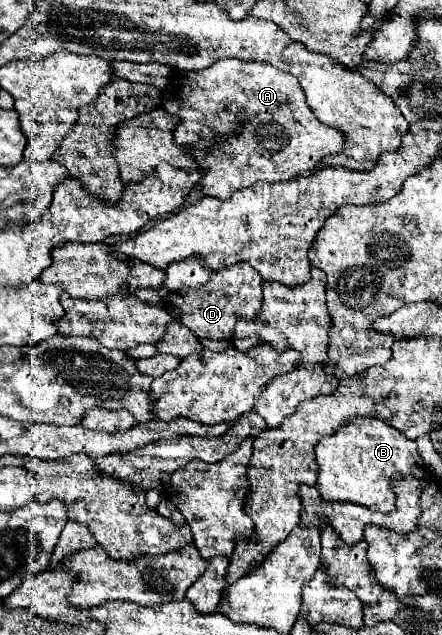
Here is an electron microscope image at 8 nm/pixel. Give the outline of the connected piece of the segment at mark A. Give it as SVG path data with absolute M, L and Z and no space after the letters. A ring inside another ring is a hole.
M221 59L221 61L217 61L217 63L213 63L211 67L207 67L207 69L201 69L201 71L191 71L191 73L185 73L185 75L181 75L179 77L179 81L177 83L173 83L165 93L163 93L163 109L167 111L167 113L173 113L173 115L177 115L181 121L179 121L179 125L177 125L177 129L175 129L175 143L177 145L193 145L193 143L197 143L199 139L215 139L217 143L213 145L213 147L209 147L207 149L207 153L195 153L197 155L197 161L201 163L201 165L205 165L207 167L207 171L203 173L203 177L201 177L201 187L203 187L203 193L205 195L209 195L209 197L219 197L219 199L229 199L235 191L239 191L239 189L243 189L243 187L249 187L249 185L253 185L253 183L257 183L257 181L267 181L267 183L277 183L277 181L289 181L291 177L297 177L299 173L303 173L303 171L311 171L311 169L315 169L317 167L317 163L325 157L325 155L335 155L335 153L341 153L343 151L343 143L345 143L345 135L339 131L339 129L333 129L333 127L327 127L327 125L323 125L323 123L319 123L317 119L315 119L315 115L313 115L313 111L309 109L309 105L305 103L305 95L303 95L303 91L299 89L299 87L293 87L293 75L289 75L289 73L285 73L285 71L281 71L281 69L275 69L273 65L269 65L269 63L263 63L263 61L241 61L241 59ZM227 133L235 133L235 137L233 139L221 139L221 137L225 137Z

